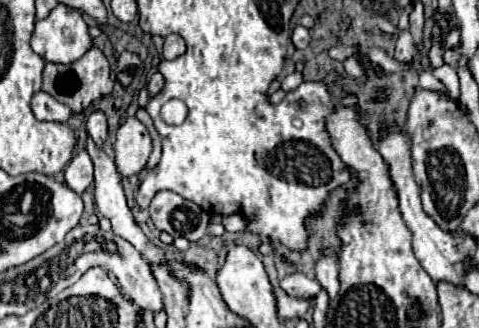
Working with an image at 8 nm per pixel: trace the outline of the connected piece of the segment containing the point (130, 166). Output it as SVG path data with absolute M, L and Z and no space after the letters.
M127 117L115 135L115 165L119 169L119 173L123 177L135 175L139 173L149 159L151 153L151 135L147 131L147 127L135 119L135 117Z

